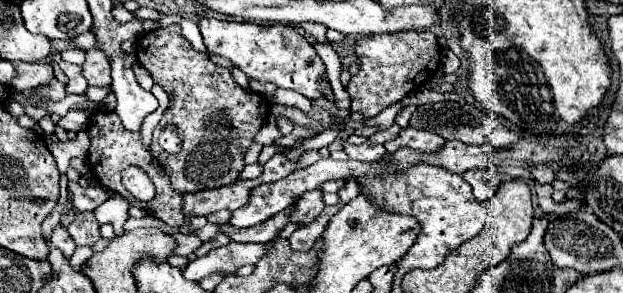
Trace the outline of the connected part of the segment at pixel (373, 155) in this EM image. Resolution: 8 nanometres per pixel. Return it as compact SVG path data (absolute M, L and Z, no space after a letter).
M344 142L344 152L358 162L378 162L378 158L382 158L386 150L382 144L372 144L372 142L364 142L360 146Z

